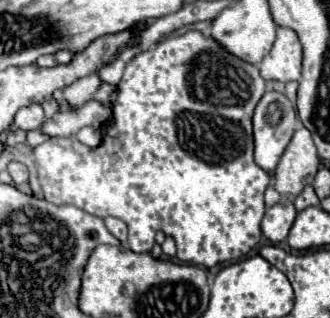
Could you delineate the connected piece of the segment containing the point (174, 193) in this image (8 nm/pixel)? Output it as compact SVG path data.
M190 30L186 34L166 38L154 48L154 52L152 50L140 52L126 64L124 76L118 84L118 96L116 96L116 102L112 108L112 124L108 126L108 132L104 132L102 144L98 148L88 148L76 138L50 138L44 144L34 148L36 150L36 168L38 168L38 178L40 178L44 198L52 204L74 204L74 206L78 206L78 208L82 208L94 216L100 216L100 218L106 218L106 216L122 218L128 224L128 246L134 252L150 252L152 244L154 244L154 236L158 230L164 230L164 234L168 234L176 240L178 258L182 262L198 264L204 268L212 268L220 262L236 262L236 260L240 260L240 256L248 254L262 238L260 222L262 222L262 216L266 212L264 190L270 184L270 176L268 176L268 172L264 172L254 162L252 112L254 112L258 100L262 98L264 90L266 90L266 82L262 80L258 68L244 62L244 60L236 60L236 56L224 54L210 40L210 36L204 36L196 30Z

